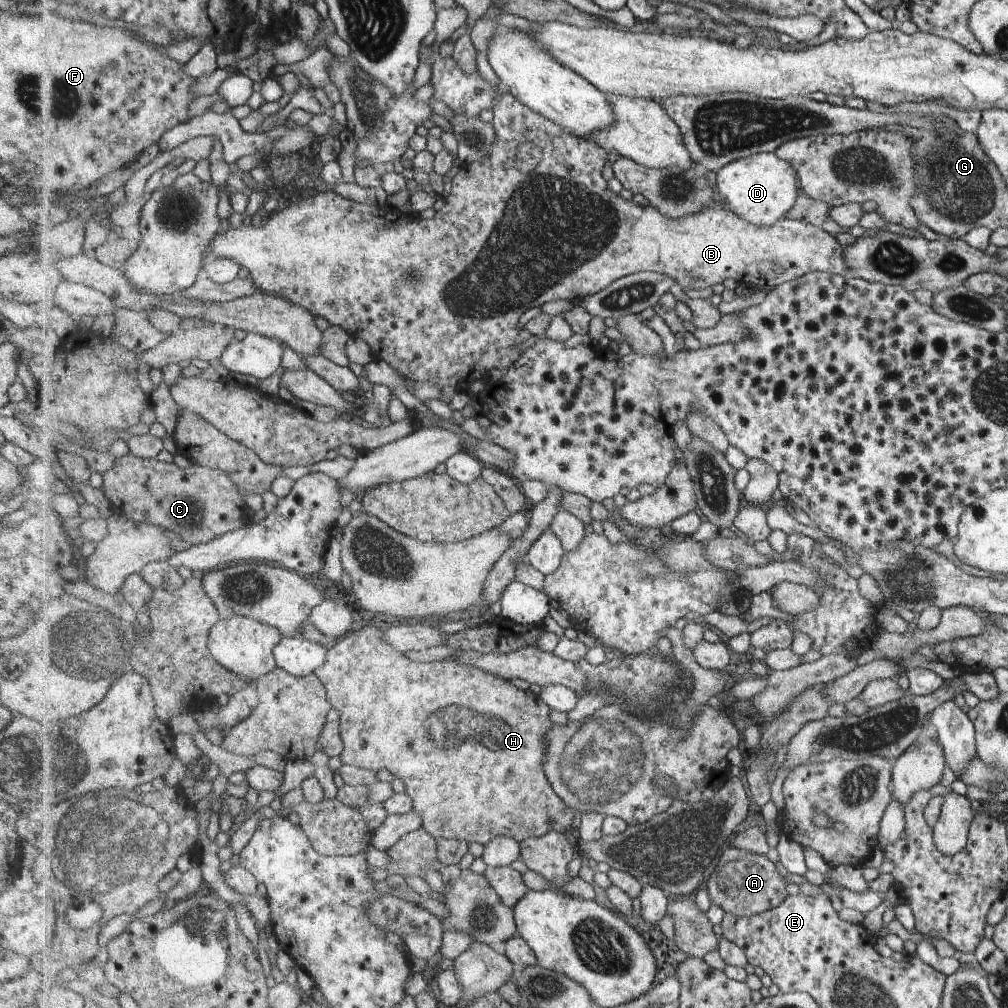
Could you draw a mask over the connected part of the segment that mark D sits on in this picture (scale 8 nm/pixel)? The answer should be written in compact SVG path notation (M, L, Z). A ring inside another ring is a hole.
M771 152L758 153L749 158L731 162L716 173L715 187L731 212L759 227L773 226L786 217L797 203L801 193L797 170L791 162Z

